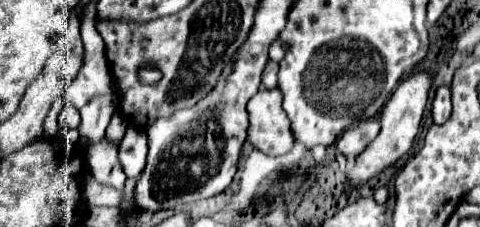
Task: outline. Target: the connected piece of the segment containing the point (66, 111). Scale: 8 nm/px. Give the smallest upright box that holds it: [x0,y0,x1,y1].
[59,103,81,129]

